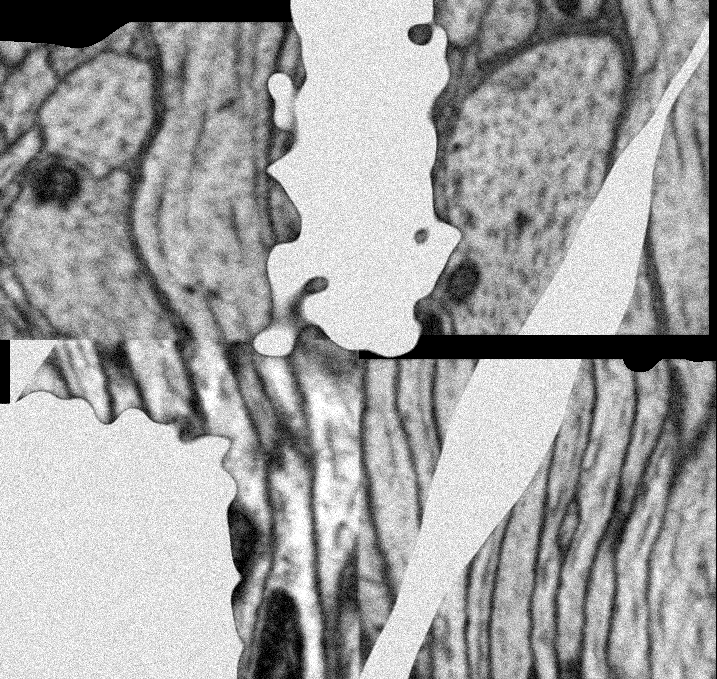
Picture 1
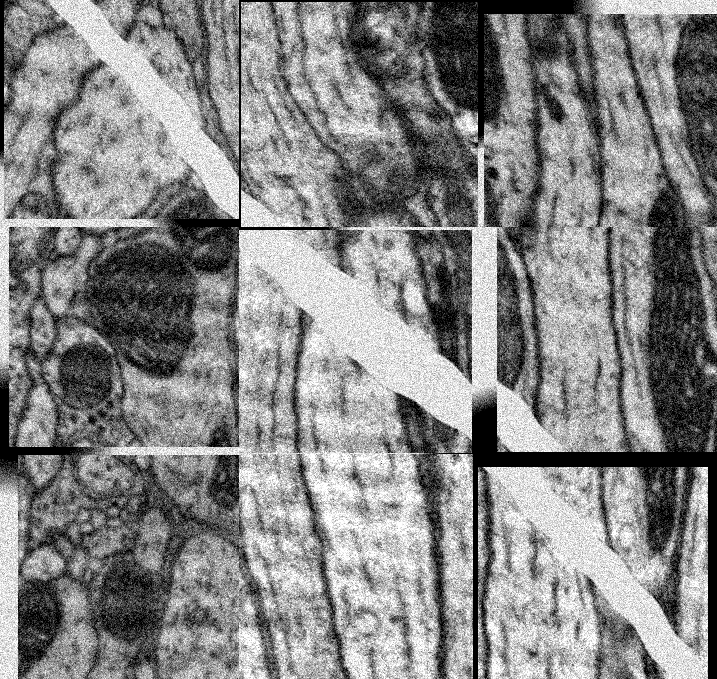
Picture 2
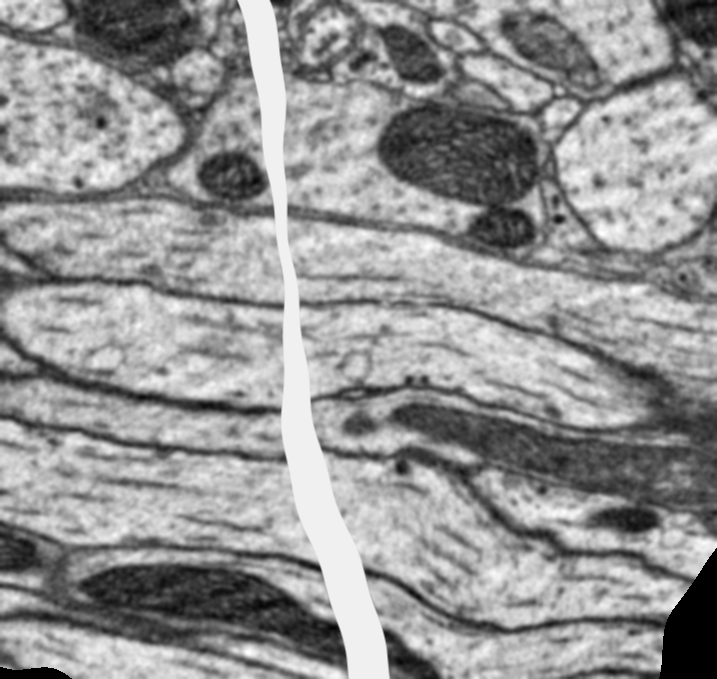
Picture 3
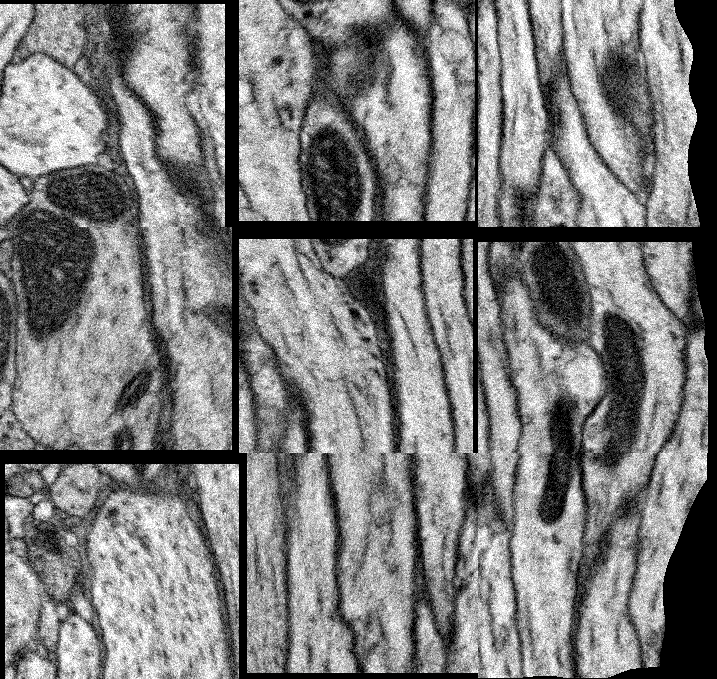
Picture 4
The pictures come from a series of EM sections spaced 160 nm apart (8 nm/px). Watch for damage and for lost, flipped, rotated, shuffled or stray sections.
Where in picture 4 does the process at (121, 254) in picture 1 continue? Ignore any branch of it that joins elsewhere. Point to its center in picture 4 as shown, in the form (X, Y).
(78, 378)

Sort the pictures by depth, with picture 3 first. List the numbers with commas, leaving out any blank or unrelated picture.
3, 2, 4, 1

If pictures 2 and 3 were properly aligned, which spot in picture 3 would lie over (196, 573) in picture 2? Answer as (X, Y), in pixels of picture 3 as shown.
(163, 119)

